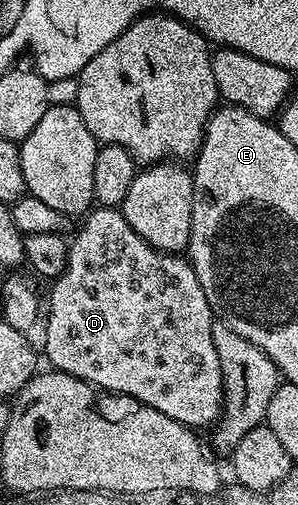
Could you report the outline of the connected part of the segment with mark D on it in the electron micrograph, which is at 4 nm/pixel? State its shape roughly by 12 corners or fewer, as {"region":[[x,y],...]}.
{"region":[[96,207],[54,277],[56,372],[192,430],[223,411],[190,259]]}

